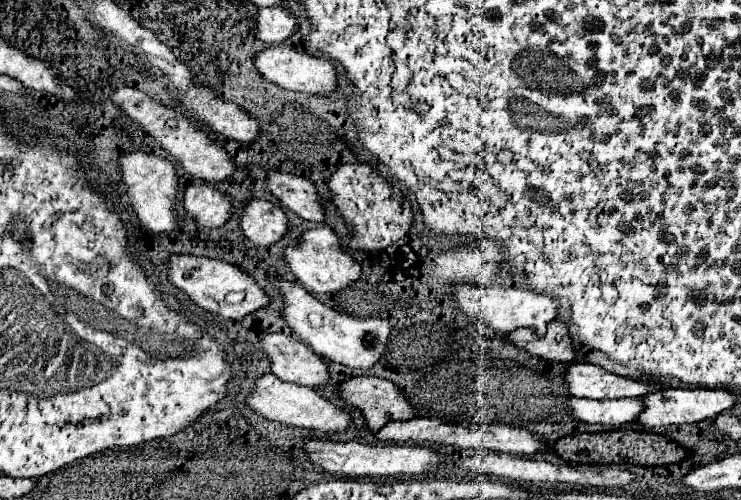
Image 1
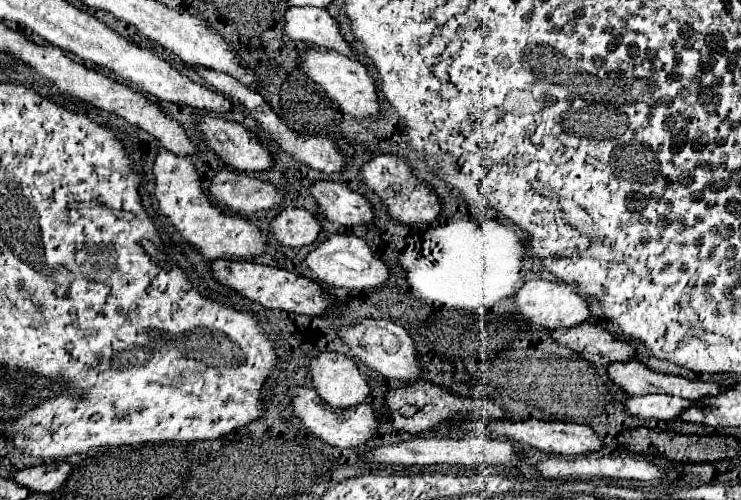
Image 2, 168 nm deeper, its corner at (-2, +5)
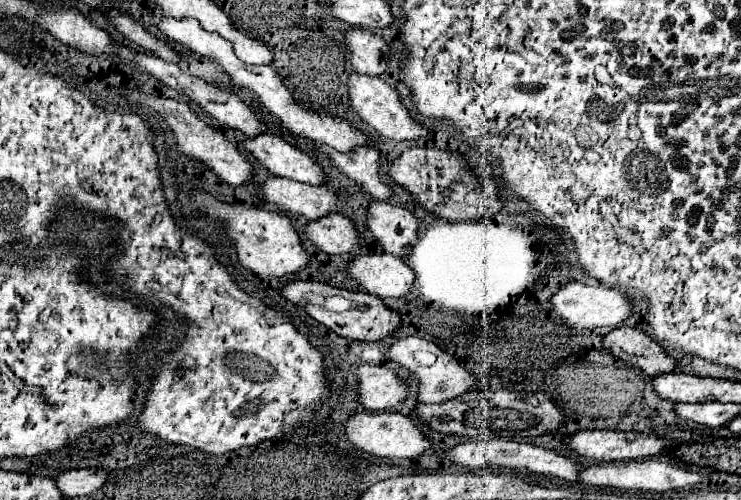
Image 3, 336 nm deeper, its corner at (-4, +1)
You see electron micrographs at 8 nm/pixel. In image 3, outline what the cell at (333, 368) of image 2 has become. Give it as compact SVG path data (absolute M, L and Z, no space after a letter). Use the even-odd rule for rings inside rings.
M366 364L355 370L359 404L369 410L387 410L407 396L407 386L384 364Z

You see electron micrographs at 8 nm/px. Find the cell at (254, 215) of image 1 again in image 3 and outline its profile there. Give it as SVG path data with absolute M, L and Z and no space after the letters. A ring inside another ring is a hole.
M327 214L319 220L309 220L303 236L315 248L327 254L345 254L359 248L361 238L355 232L355 224L341 214Z

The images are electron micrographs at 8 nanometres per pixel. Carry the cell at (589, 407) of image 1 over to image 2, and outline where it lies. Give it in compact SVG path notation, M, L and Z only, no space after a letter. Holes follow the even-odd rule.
M649 394L649 396L635 396L625 402L625 410L629 414L641 418L655 418L655 420L675 420L681 416L685 408L691 406L701 406L701 400L693 404L693 400L685 400L679 396Z

